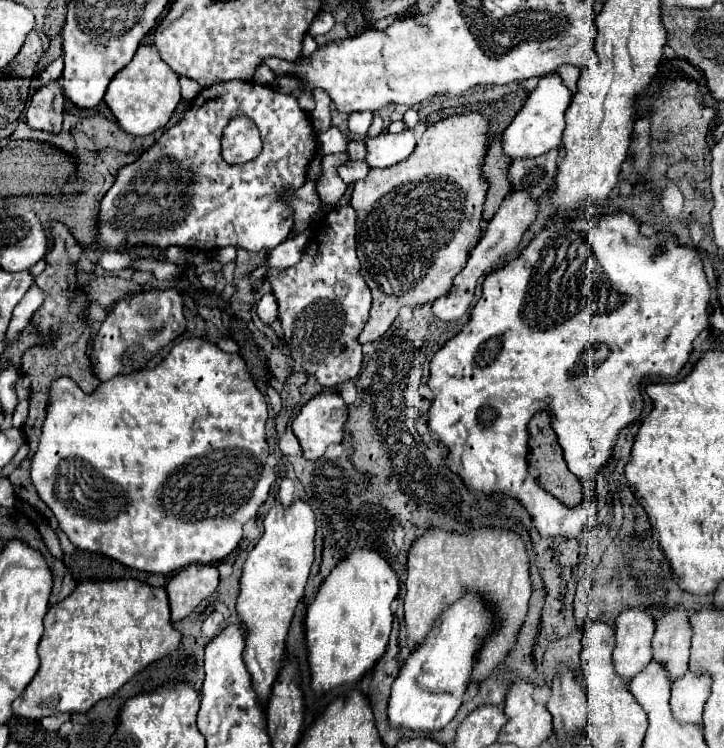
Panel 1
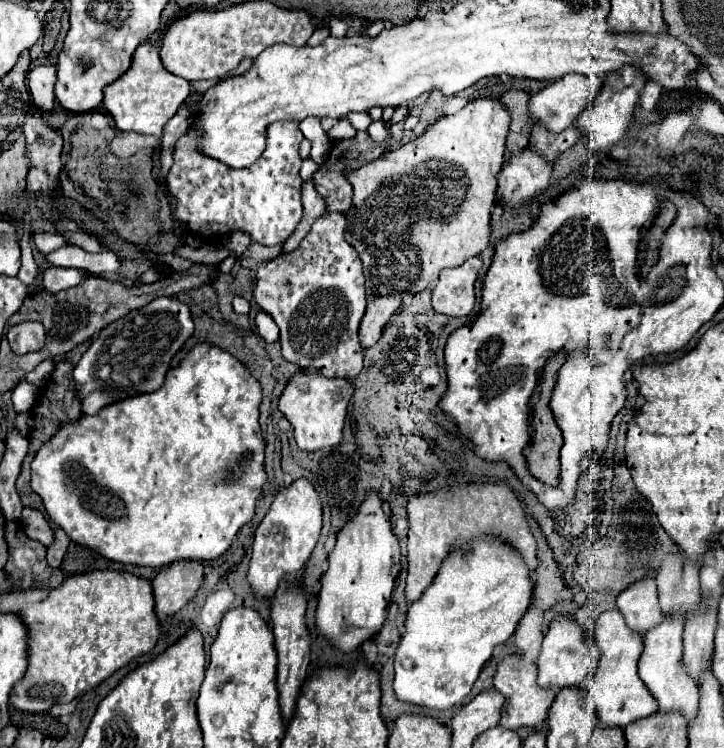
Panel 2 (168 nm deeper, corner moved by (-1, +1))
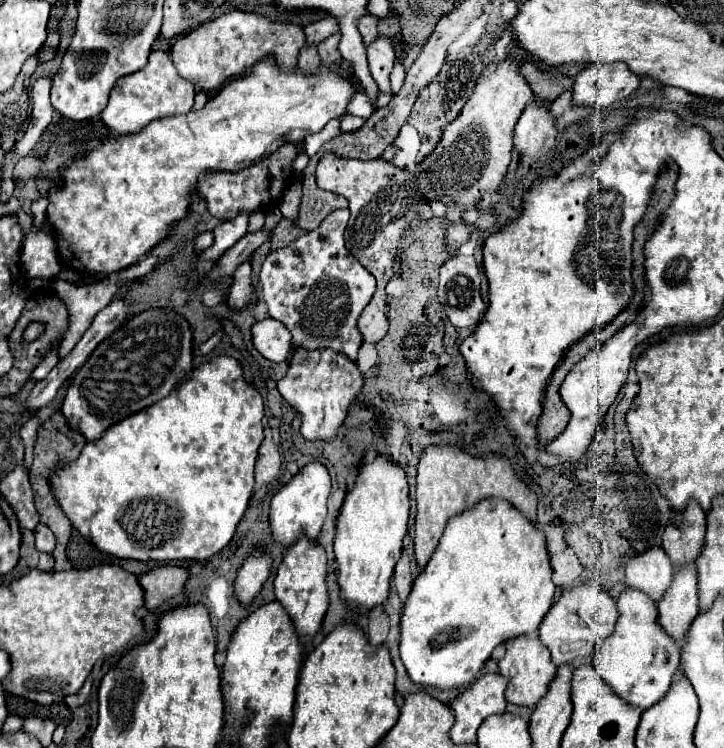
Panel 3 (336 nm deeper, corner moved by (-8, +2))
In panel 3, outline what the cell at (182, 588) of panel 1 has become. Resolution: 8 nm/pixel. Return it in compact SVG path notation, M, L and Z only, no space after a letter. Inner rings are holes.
M160 566L142 574L138 580L146 592L146 608L156 610L164 602L182 594L188 578L190 572L184 566Z

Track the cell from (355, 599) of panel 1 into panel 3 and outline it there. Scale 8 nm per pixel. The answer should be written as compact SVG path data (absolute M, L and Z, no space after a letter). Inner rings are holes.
M376 458L370 464L362 464L358 472L358 480L354 488L346 494L344 506L336 520L336 538L334 538L334 554L338 564L338 586L346 602L356 604L364 610L374 610L376 606L384 606L390 594L390 580L396 568L396 562L402 554L402 542L408 532L408 482L404 470L386 458Z

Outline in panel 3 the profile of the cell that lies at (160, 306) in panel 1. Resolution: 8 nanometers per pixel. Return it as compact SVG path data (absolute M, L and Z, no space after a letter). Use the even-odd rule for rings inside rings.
M172 308L144 310L100 342L86 364L78 368L62 402L62 412L86 440L96 440L108 426L168 396L190 368L192 330L186 318Z

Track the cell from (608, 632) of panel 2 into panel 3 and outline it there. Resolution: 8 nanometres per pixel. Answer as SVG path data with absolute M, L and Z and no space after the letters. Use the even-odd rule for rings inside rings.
M626 588L618 598L616 608L616 630L610 640L606 640L602 648L598 648L598 654L594 658L596 670L616 696L620 696L630 706L646 710L658 704L670 690L674 668L678 668L680 662L680 652L676 644L666 638L662 628L658 628L656 604L650 604L644 592L634 592L632 588Z

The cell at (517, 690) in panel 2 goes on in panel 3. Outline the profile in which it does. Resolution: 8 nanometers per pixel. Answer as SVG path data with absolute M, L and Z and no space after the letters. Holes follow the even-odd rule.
M518 636L514 640L508 640L506 656L498 664L500 664L500 674L508 680L506 700L510 704L518 704L518 706L534 708L546 696L546 692L556 676L556 668L554 668L554 664L550 664L550 652L546 652L546 648L542 648L542 642L536 636Z

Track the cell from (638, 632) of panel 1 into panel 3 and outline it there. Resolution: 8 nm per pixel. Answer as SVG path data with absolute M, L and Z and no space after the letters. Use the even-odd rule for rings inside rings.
M662 548L646 550L626 564L626 586L642 590L656 604L664 598L670 584L672 568Z

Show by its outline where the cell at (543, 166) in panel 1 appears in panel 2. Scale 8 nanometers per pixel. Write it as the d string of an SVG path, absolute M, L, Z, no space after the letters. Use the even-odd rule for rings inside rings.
M535 123L533 131L531 131L531 143L533 147L549 161L553 163L555 157L559 157L559 153L567 151L571 145L575 145L579 141L579 133L575 133L575 125L563 129L561 133L551 133L545 125Z

